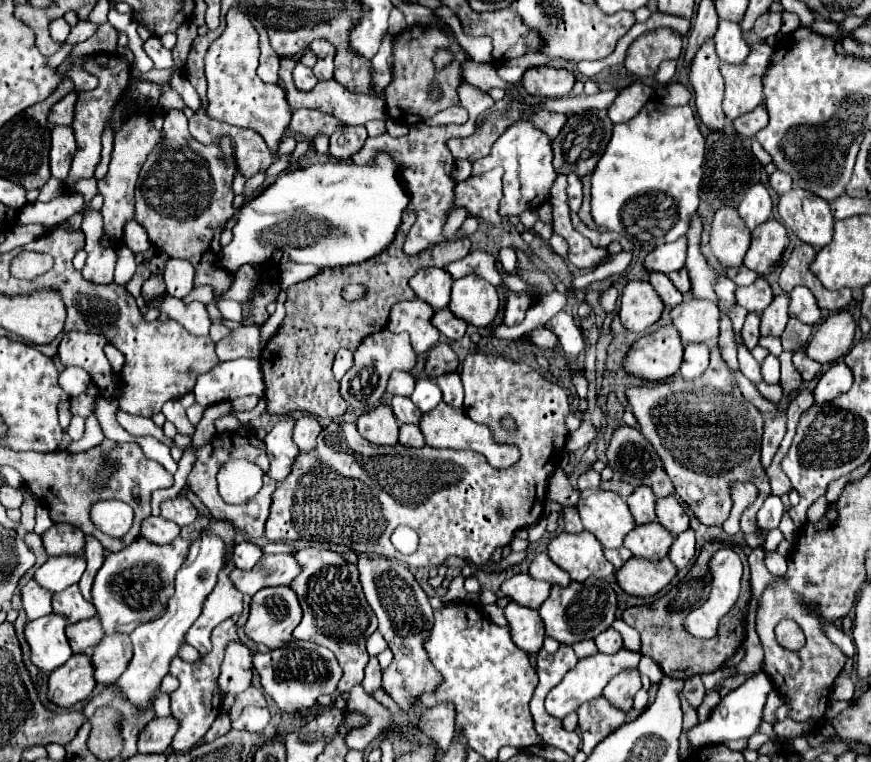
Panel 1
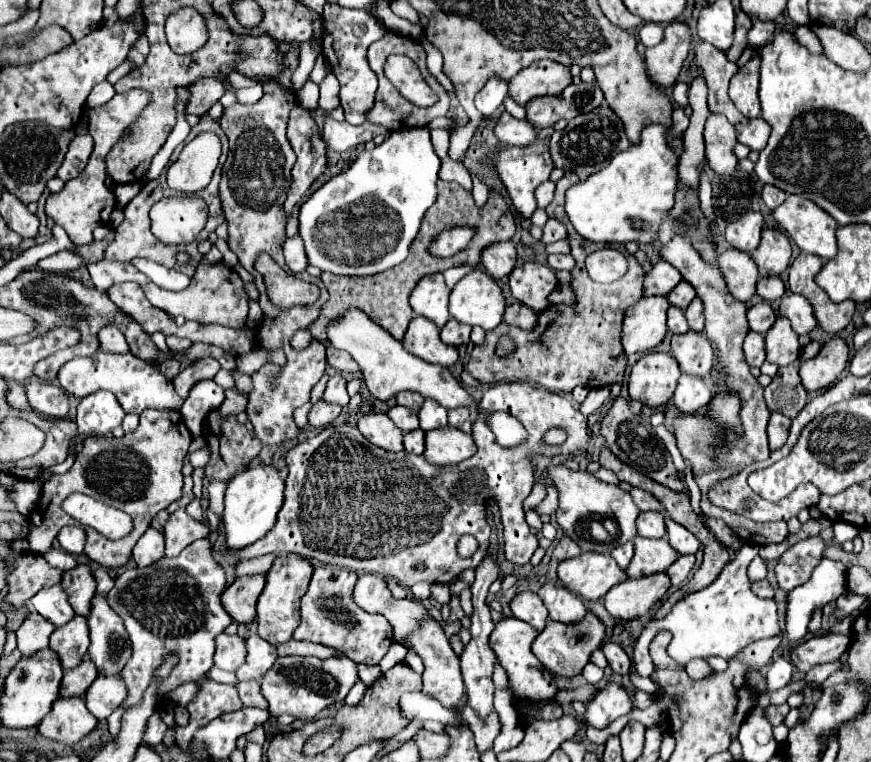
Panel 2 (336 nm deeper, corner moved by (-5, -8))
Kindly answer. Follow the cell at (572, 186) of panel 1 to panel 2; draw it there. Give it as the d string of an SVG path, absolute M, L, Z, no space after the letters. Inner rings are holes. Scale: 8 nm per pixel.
M549 219L547 223L545 223L545 227L543 227L543 237L541 237L541 241L543 243L555 243L555 241L559 241L559 239L565 239L567 237L567 229L565 229L565 225L559 221L559 219Z

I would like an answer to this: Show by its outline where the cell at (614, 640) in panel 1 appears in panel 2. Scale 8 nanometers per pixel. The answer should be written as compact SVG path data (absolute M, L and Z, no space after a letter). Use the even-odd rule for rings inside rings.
M605 643L601 647L601 651L605 653L607 661L609 661L609 667L613 669L613 673L619 673L619 675L627 675L629 673L629 667L631 667L631 661L627 657L627 653L617 645L617 643Z

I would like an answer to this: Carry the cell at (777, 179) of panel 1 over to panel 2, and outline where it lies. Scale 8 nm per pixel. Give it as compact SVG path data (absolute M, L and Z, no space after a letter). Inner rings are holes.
M765 185L761 197L769 209L775 209L777 205L781 205L785 201L785 191L781 191L779 187L773 187L773 185Z

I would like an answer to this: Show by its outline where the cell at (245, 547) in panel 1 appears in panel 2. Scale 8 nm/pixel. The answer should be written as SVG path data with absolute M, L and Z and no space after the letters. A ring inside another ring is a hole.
M265 575L237 577L223 593L223 605L239 623L249 623L255 617L255 603L265 587Z

